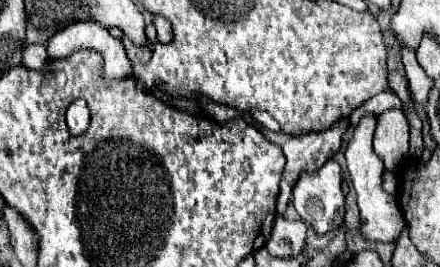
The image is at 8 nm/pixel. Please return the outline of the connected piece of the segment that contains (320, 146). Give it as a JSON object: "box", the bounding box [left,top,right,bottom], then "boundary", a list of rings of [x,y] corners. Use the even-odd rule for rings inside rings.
{"box":[261,118,349,214],"boundary":[[[341,118],[337,120],[329,130],[323,130],[323,132],[309,132],[309,134],[299,134],[299,136],[291,136],[291,134],[285,134],[285,132],[271,132],[267,130],[265,126],[261,126],[261,132],[263,136],[267,136],[267,140],[279,144],[283,148],[283,154],[287,158],[287,164],[285,164],[285,172],[283,172],[283,178],[281,178],[281,192],[279,192],[279,198],[277,198],[277,212],[283,214],[289,200],[291,200],[291,188],[295,184],[295,180],[299,178],[299,174],[303,170],[307,172],[313,172],[315,168],[319,168],[323,162],[327,162],[329,158],[333,158],[339,148],[341,148],[341,140],[343,140],[343,134],[349,130],[349,120],[347,118]]]}

